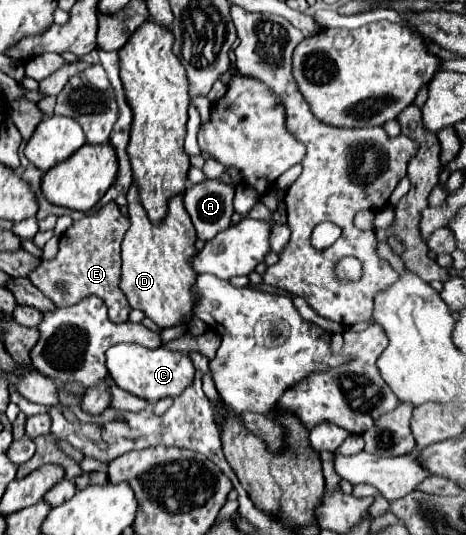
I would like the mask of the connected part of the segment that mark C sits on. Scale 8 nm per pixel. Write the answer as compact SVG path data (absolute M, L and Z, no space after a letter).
M123 343L119 347L111 347L107 351L107 375L109 379L121 387L123 391L141 397L149 403L159 401L163 397L177 397L181 395L181 391L185 387L191 385L191 379L195 377L195 367L191 363L191 359L183 353L177 351L169 351L165 347L159 349L147 349L147 347L139 347L135 343Z

